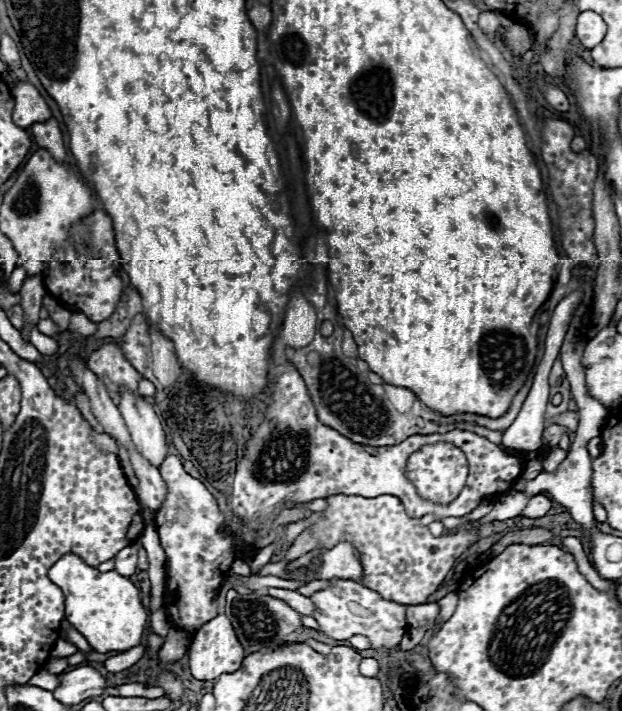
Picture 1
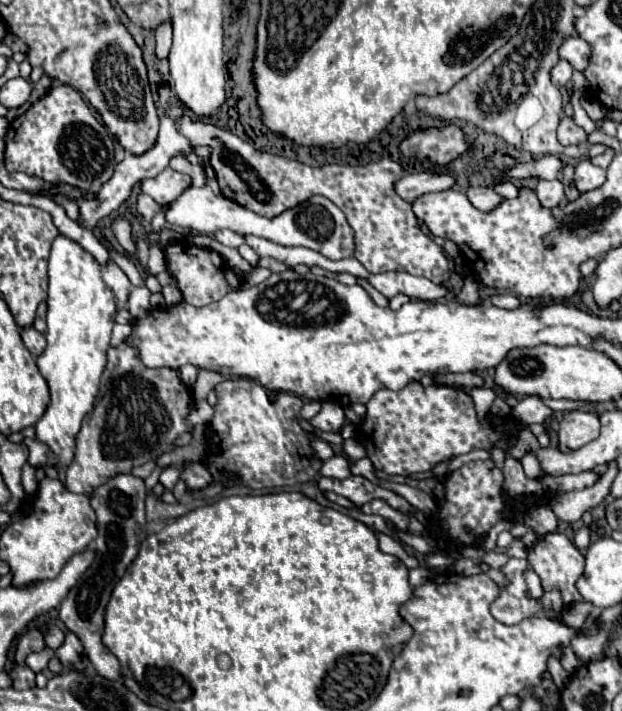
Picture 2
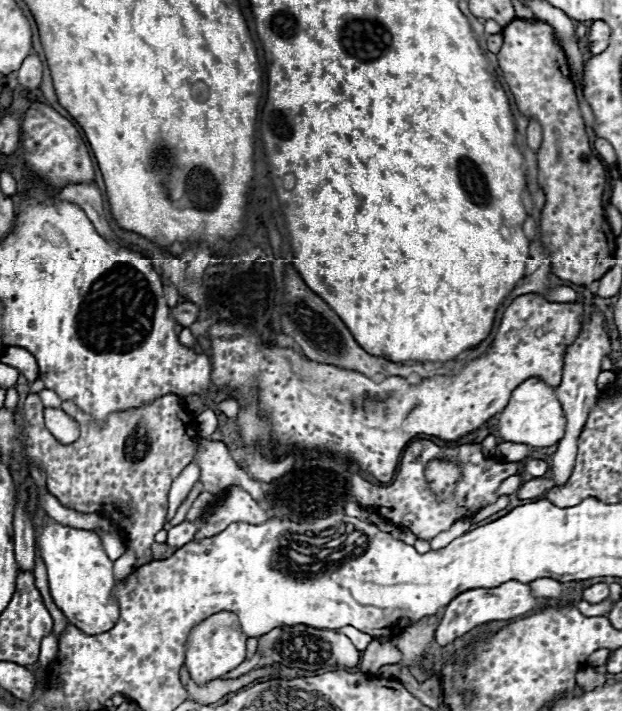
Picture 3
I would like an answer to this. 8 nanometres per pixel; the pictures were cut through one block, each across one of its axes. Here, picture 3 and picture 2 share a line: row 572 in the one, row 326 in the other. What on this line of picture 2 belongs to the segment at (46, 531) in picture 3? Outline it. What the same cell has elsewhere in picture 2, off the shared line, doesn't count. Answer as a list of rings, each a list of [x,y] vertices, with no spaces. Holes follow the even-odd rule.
[[[62,234],[52,242],[48,274],[48,346],[38,358],[38,368],[48,382],[52,400],[36,424],[36,438],[48,444],[58,456],[60,466],[66,468],[74,458],[74,436],[80,432],[82,418],[92,410],[98,394],[114,316],[120,309],[128,307],[132,284],[124,278],[124,272],[112,258],[108,258],[106,264],[98,264],[86,248]]]

